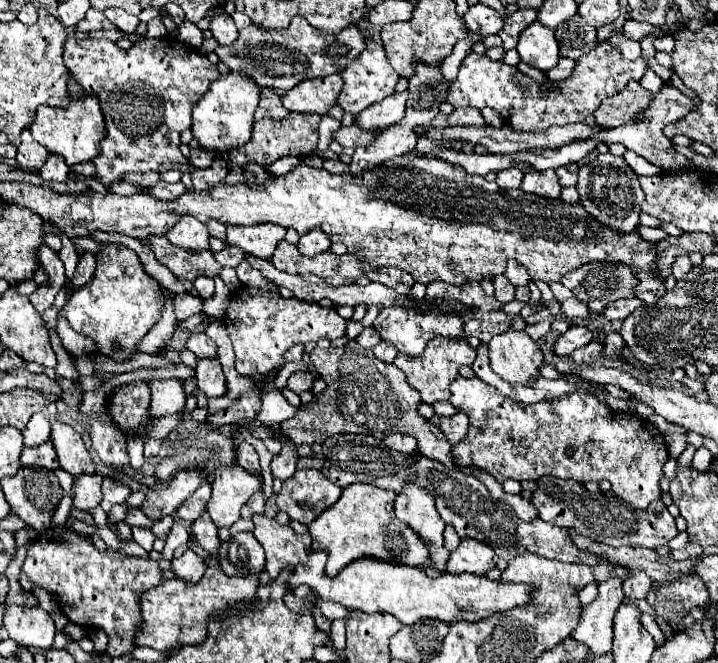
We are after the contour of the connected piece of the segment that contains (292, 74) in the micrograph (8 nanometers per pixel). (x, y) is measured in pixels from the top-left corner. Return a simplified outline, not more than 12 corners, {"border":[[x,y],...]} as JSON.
{"border":[[248,26],[214,52],[262,88],[338,74],[364,50],[348,26],[322,34]]}

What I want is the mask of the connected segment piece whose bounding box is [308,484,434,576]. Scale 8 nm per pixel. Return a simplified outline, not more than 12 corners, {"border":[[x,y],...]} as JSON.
{"border":[[350,484],[308,528],[336,576],[360,558],[434,564],[396,492]]}

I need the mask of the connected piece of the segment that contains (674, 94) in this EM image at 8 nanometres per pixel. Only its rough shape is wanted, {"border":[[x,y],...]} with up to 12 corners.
{"border":[[670,82],[640,118],[602,134],[678,172],[690,166],[662,134],[694,110],[694,100]]}

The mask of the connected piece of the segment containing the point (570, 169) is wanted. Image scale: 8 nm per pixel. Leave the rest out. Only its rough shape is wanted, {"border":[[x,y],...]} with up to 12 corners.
{"border":[[578,164],[556,170],[560,186],[576,186]]}

